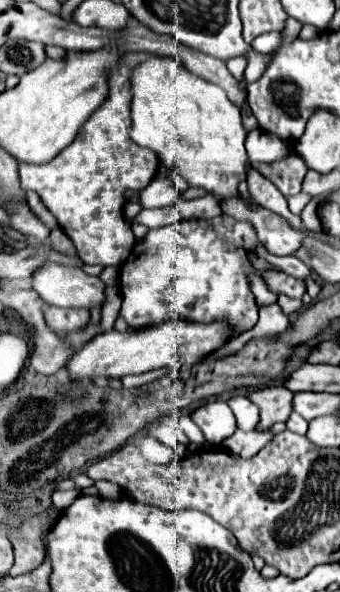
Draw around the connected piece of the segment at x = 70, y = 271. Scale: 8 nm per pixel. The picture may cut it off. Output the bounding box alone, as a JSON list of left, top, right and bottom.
[32,261,104,307]

